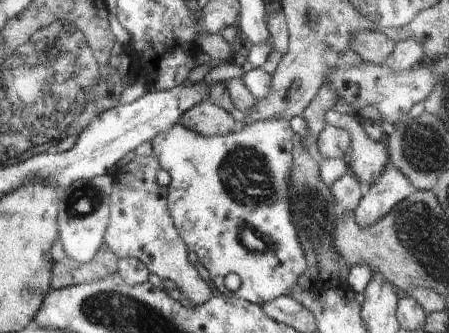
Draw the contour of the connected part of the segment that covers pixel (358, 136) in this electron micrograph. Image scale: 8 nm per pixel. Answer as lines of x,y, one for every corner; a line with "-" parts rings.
331,109
325,113
324,121
328,125
344,128
349,133
351,146
346,161
365,193
379,180
389,162
384,141
372,141
356,115
342,115

